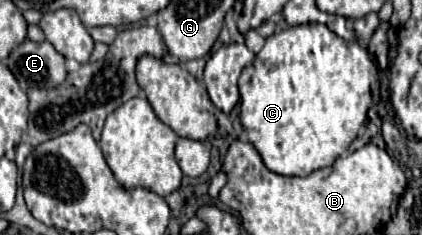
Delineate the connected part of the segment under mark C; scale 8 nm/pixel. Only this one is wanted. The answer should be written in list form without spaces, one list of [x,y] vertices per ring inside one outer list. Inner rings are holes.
[[[305,23],[305,25],[295,25],[283,31],[273,33],[271,37],[267,37],[263,49],[255,55],[255,61],[243,69],[241,77],[239,77],[239,93],[241,93],[241,123],[249,135],[249,143],[253,143],[253,147],[259,151],[263,163],[267,169],[271,169],[277,175],[293,175],[293,177],[307,177],[309,173],[329,167],[339,155],[343,155],[347,151],[347,147],[355,141],[361,125],[367,121],[367,111],[372,107],[372,91],[371,84],[377,80],[377,65],[373,61],[373,57],[369,55],[367,49],[363,49],[359,43],[355,41],[345,41],[341,37],[337,37],[333,31],[329,31],[325,25],[319,23]]]

